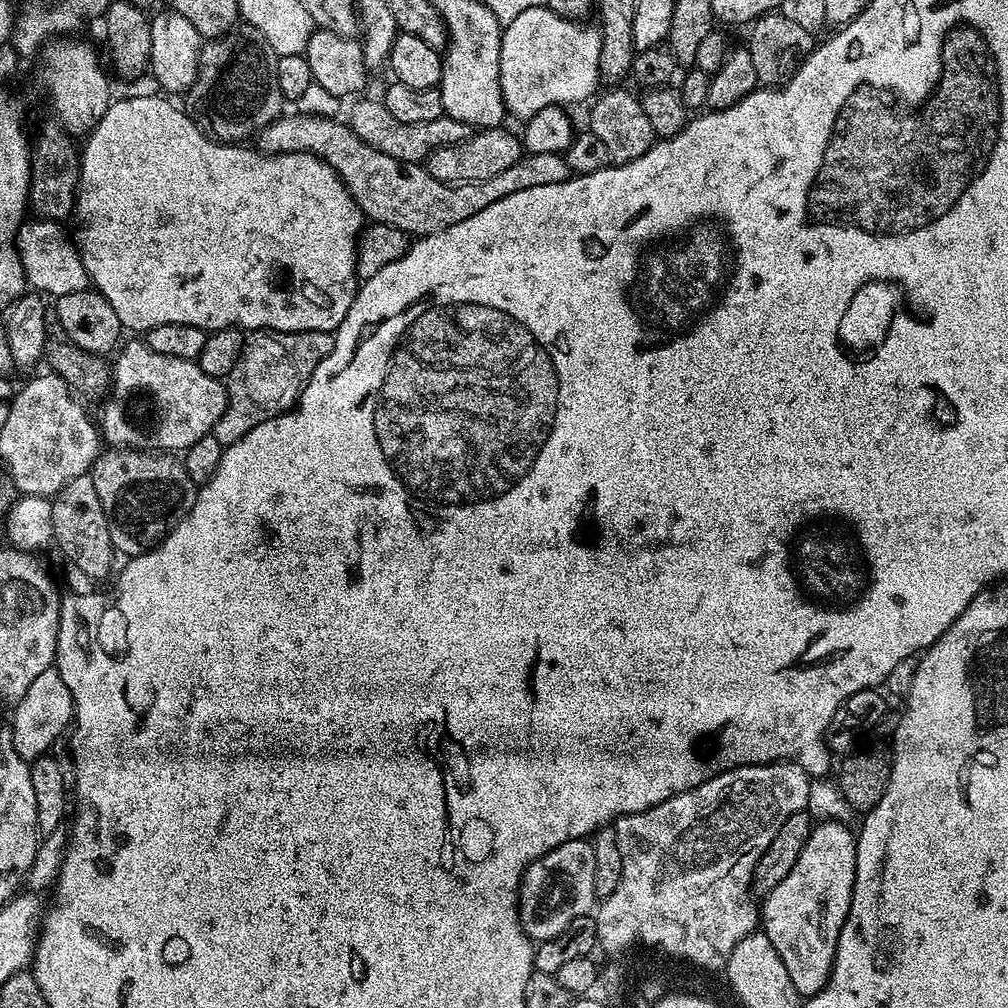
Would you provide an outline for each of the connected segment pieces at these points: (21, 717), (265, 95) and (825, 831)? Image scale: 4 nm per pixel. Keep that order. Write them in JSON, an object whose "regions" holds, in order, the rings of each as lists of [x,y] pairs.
{"regions":[[[[53,666],[42,670],[34,682],[30,682],[30,690],[11,709],[12,721],[10,727],[12,730],[12,741],[14,750],[26,761],[34,761],[40,756],[49,755],[52,743],[63,734],[69,731],[70,725],[74,720],[74,709],[72,707],[72,695],[62,682],[62,674]]],[[[237,26],[217,40],[207,41],[200,50],[196,80],[186,93],[192,103],[192,119],[217,141],[239,145],[241,140],[232,125],[232,116],[240,120],[244,112],[260,112],[271,106],[272,96],[280,96],[277,59],[270,43],[251,26]]],[[[826,820],[812,829],[794,870],[762,900],[762,932],[773,943],[801,998],[826,986],[846,914],[850,910],[856,873],[856,836],[847,823]]]]}

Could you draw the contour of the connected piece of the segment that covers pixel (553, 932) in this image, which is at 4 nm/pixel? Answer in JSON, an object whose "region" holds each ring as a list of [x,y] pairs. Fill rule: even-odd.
{"region":[[[587,839],[571,840],[550,850],[545,856],[539,856],[524,871],[518,897],[520,924],[533,942],[549,940],[562,934],[562,930],[566,930],[574,918],[589,915],[597,900],[594,890],[594,850],[591,843]]]}

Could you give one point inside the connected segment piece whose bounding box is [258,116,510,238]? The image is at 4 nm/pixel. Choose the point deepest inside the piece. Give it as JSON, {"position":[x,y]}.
{"position":[388,191]}

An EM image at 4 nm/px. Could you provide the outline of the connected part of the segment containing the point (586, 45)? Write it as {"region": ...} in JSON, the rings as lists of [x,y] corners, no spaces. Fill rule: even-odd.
{"region":[[[543,6],[523,10],[513,21],[506,24],[500,37],[500,85],[504,95],[504,106],[509,113],[529,118],[537,115],[543,107],[569,106],[579,100],[591,101],[597,95],[600,79],[600,55],[604,41],[601,29],[588,22],[568,20],[551,8]]]}

